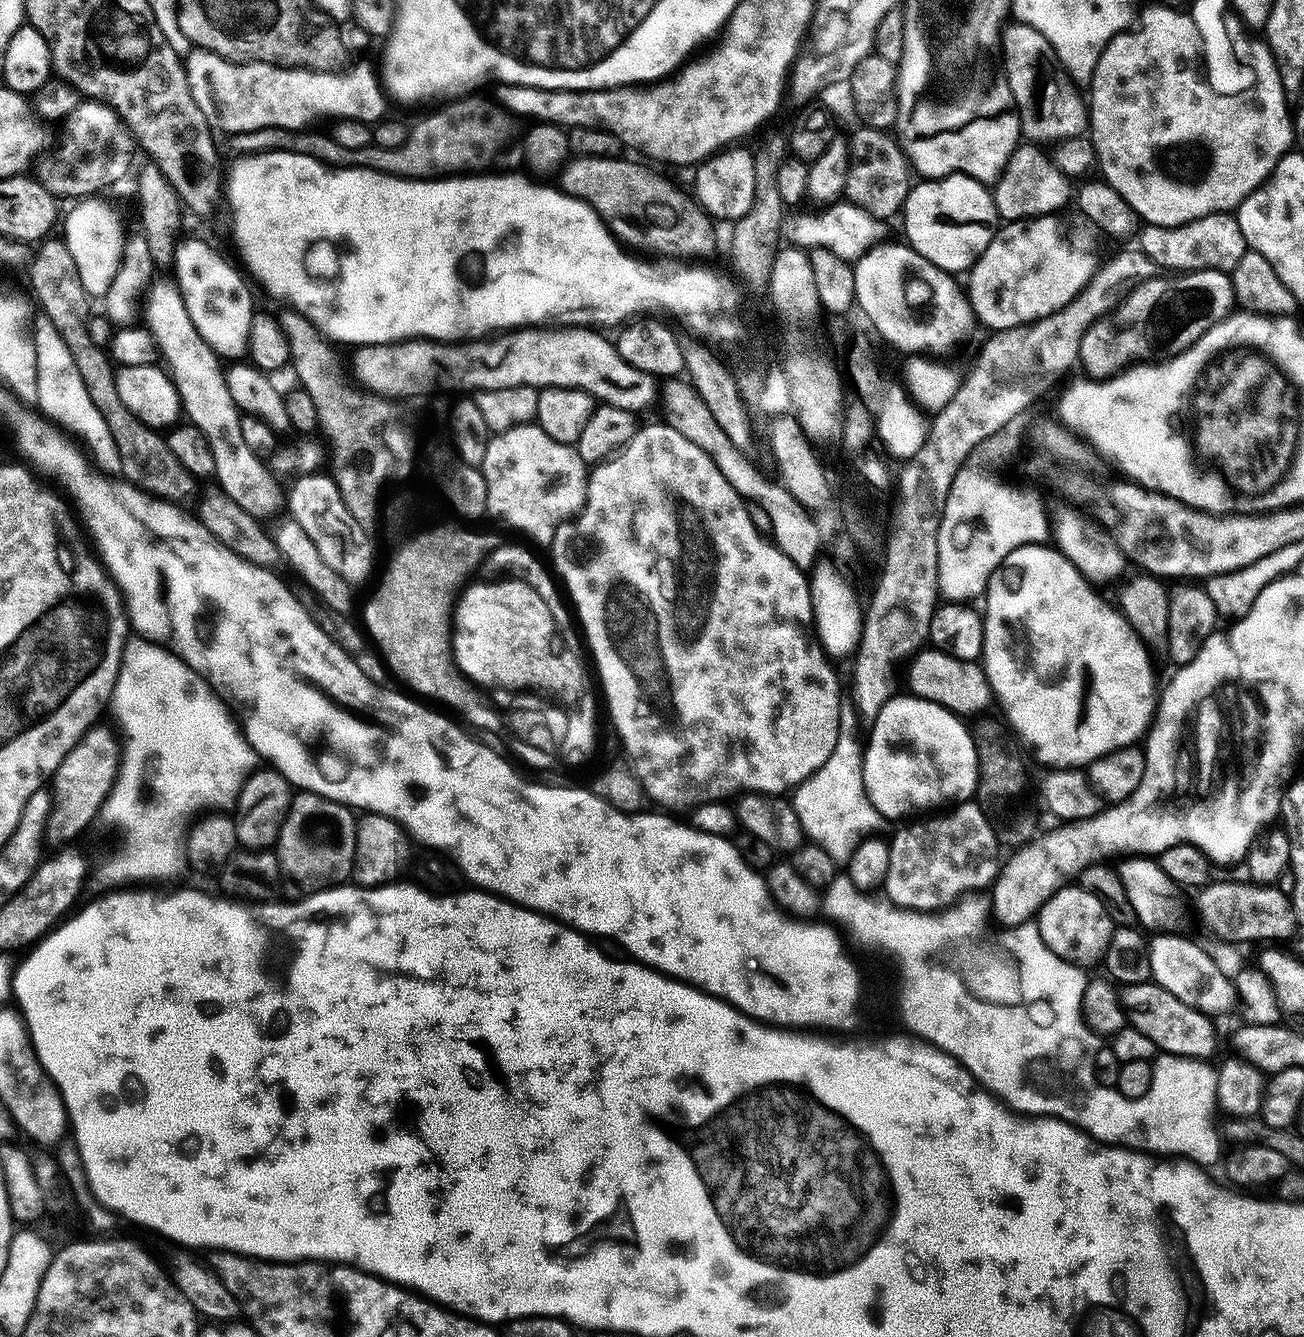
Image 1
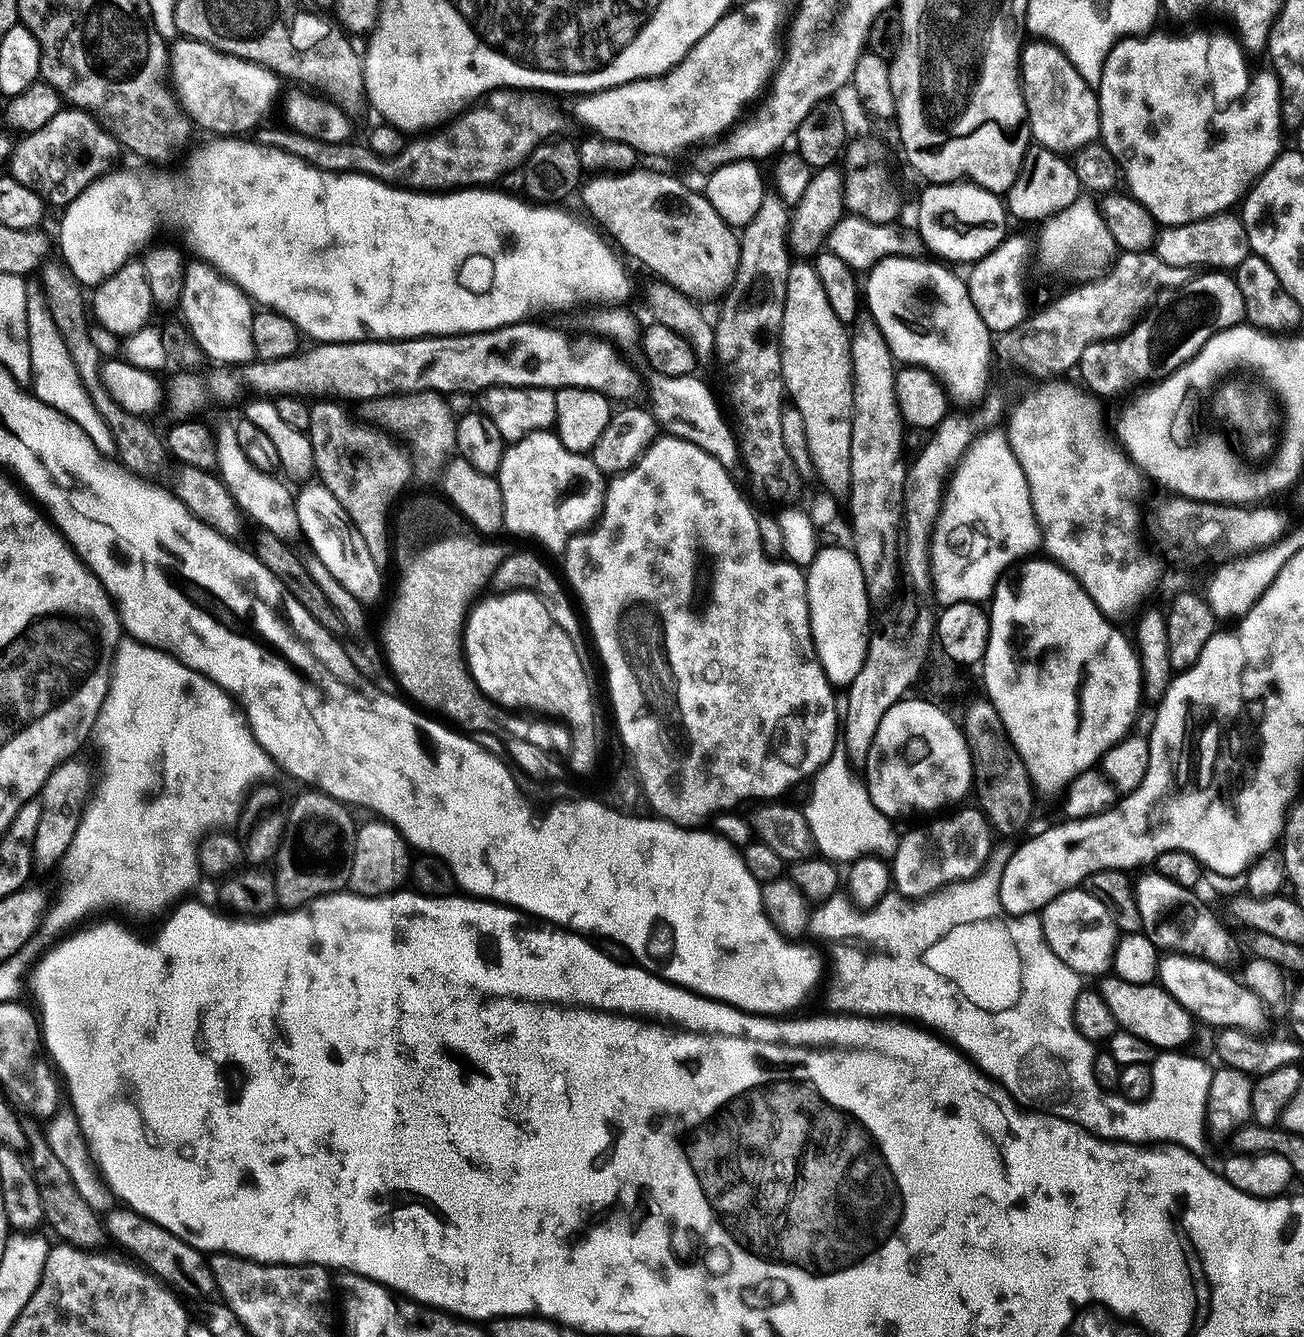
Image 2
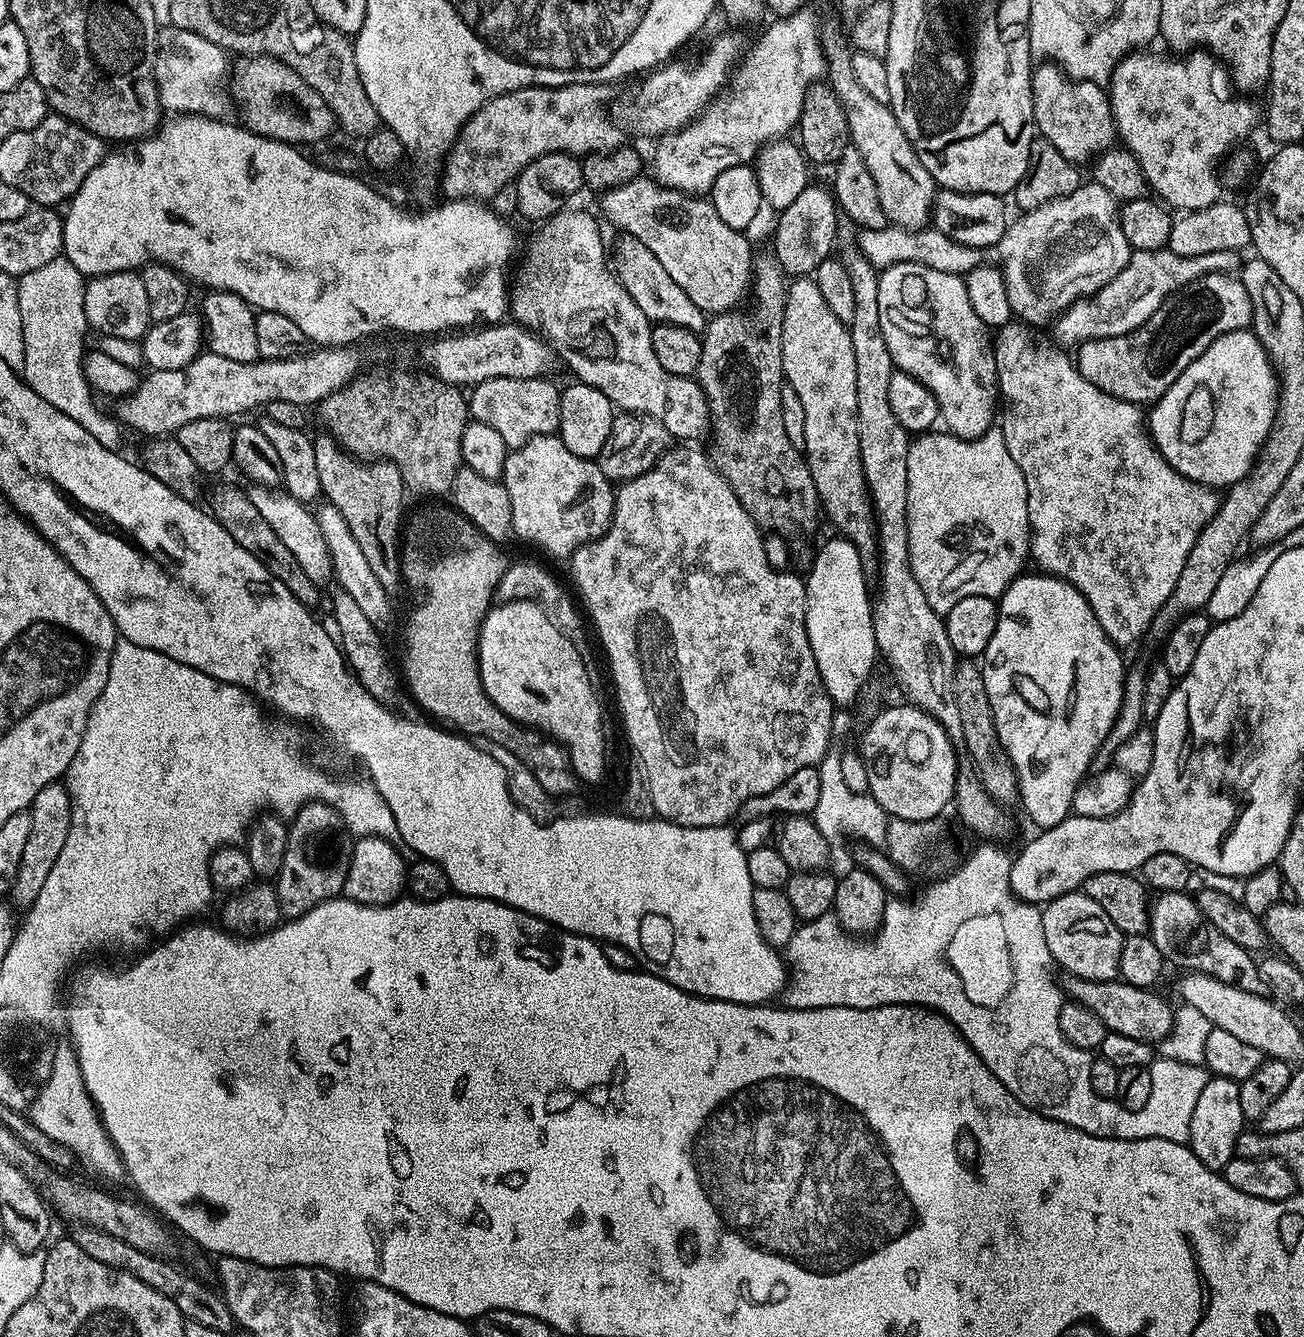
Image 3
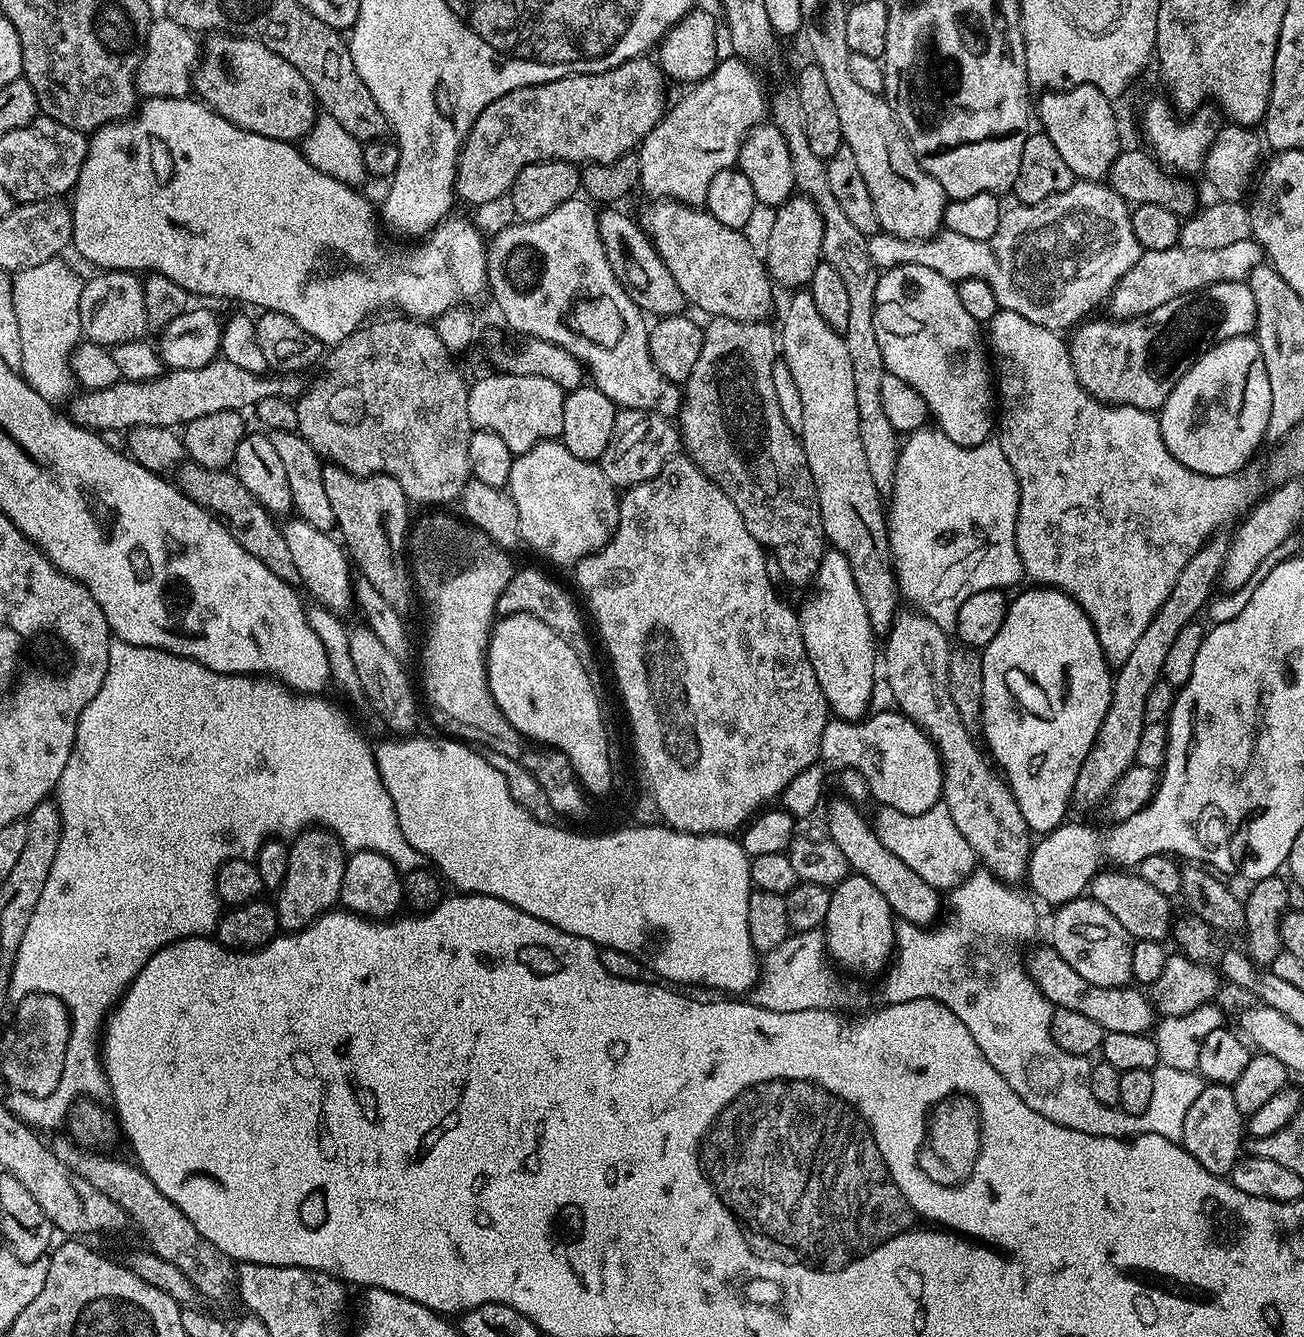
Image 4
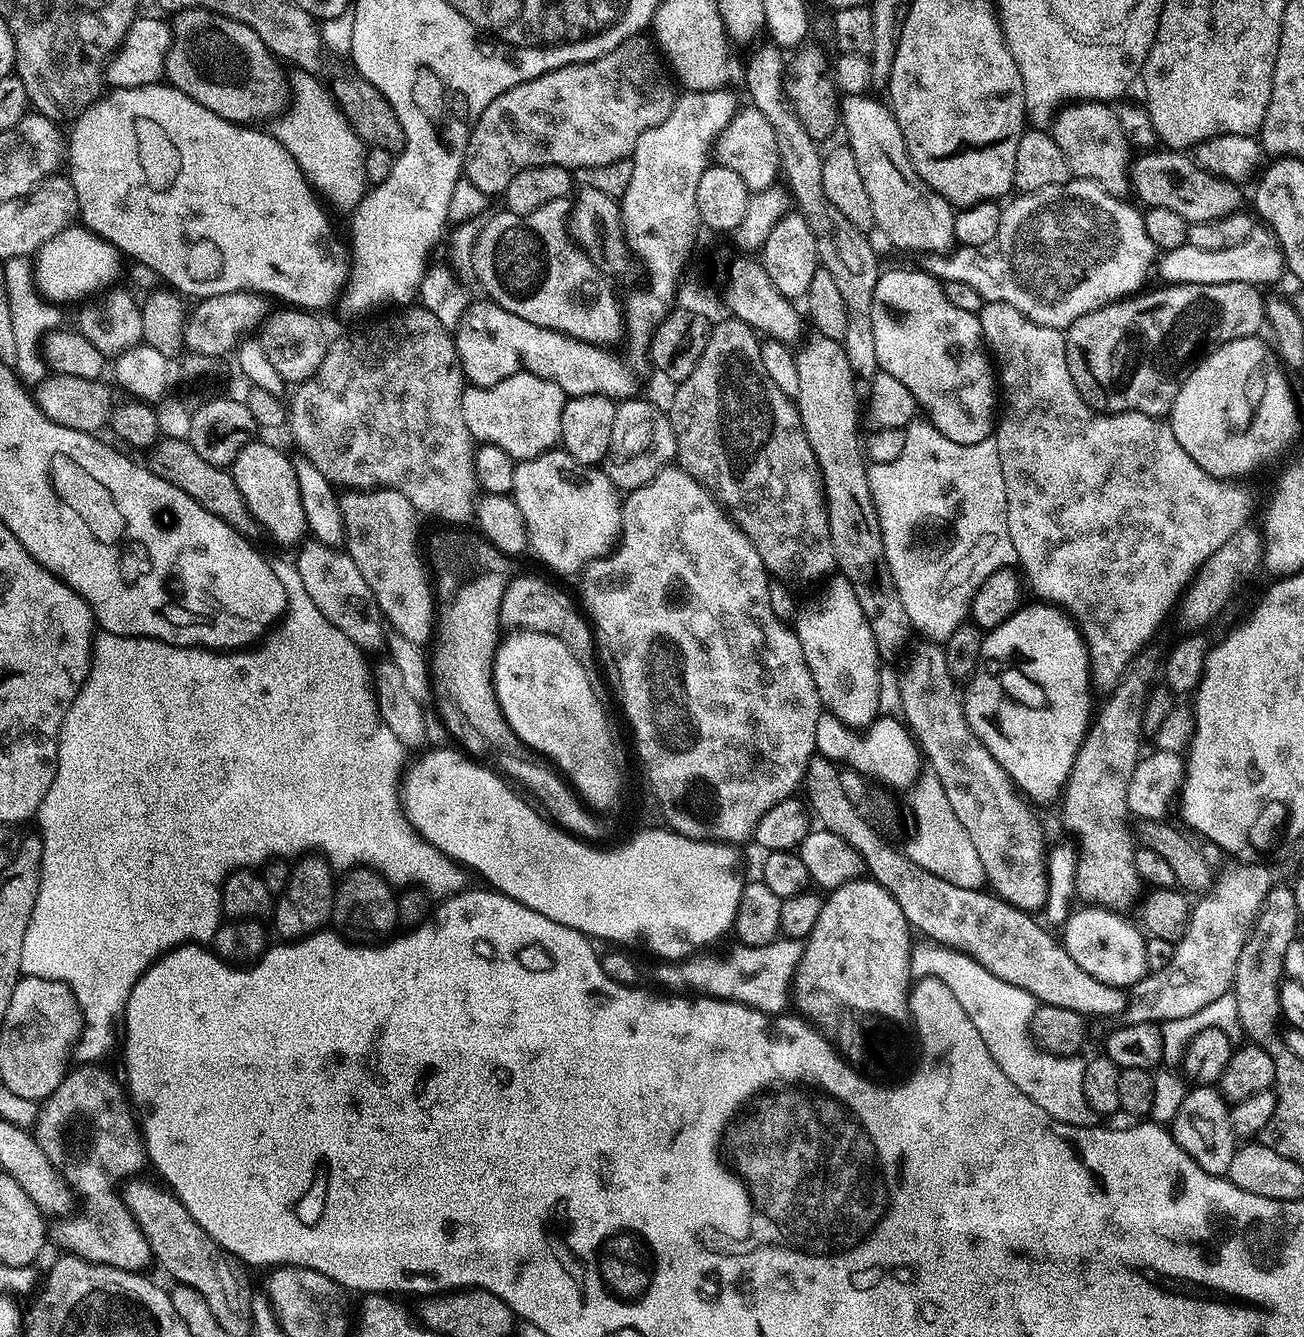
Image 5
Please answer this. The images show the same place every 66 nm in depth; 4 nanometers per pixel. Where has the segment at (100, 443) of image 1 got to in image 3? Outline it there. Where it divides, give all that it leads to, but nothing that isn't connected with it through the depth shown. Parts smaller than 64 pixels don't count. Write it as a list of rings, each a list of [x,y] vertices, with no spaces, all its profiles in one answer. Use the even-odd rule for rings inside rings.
[[[55,256],[46,266],[38,266],[38,270],[30,270],[22,274],[16,281],[18,294],[18,310],[21,311],[22,337],[25,339],[25,362],[22,369],[22,379],[38,394],[38,398],[46,398],[54,410],[62,410],[66,418],[74,418],[86,434],[90,434],[96,441],[111,452],[123,449],[124,436],[121,425],[111,415],[103,416],[96,409],[94,393],[84,377],[84,335],[89,335],[90,329],[84,313],[84,286],[86,278],[69,262],[67,256]]]

